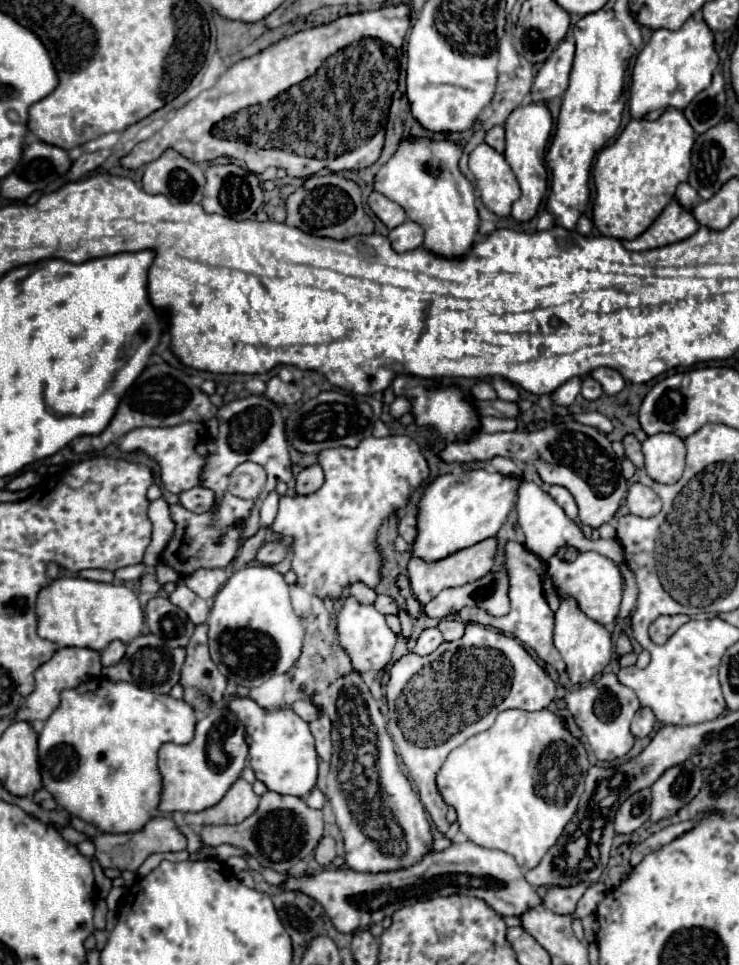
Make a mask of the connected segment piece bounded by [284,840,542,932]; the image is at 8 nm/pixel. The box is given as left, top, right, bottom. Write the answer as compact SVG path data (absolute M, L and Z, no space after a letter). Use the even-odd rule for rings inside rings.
M454 842L442 852L430 852L420 862L392 872L356 872L352 868L324 870L312 878L290 878L284 888L302 890L324 906L332 924L340 932L354 932L378 924L384 916L394 916L400 908L436 896L474 896L484 900L502 916L518 916L540 904L540 896L524 880L520 866L512 856L500 850L480 848L472 842Z

